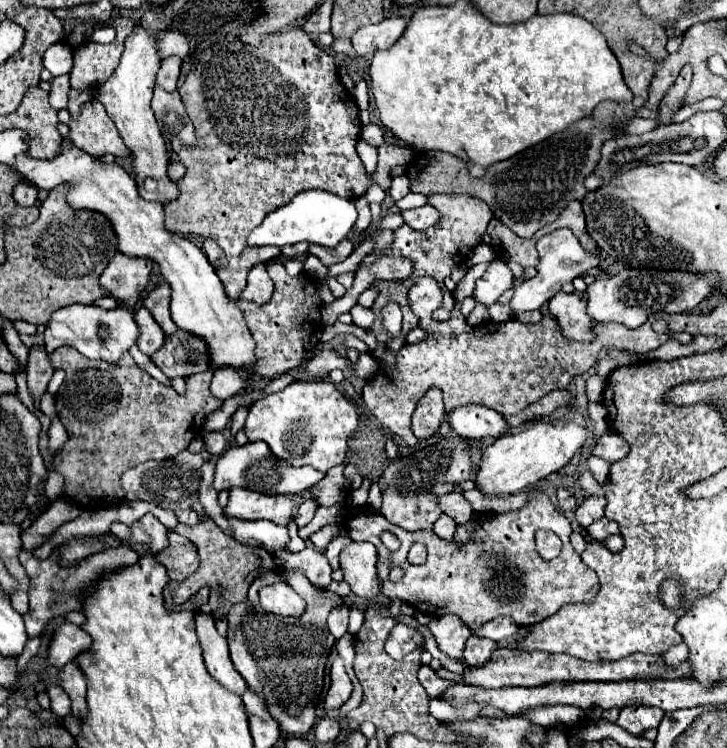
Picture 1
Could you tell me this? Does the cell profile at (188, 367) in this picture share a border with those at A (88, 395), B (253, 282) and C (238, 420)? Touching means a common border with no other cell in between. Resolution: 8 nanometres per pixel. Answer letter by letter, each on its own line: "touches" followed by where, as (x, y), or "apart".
A: touches (198, 372)
B: apart
C: apart

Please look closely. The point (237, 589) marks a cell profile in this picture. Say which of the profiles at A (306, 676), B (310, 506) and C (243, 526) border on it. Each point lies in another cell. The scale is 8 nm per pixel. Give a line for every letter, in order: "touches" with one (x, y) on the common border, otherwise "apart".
A: touches (248, 590)
B: apart
C: touches (252, 545)

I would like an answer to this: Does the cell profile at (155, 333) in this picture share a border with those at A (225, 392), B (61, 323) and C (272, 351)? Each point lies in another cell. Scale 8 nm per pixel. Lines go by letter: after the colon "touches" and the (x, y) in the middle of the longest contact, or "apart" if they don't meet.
A: apart
B: touches (136, 327)
C: apart

